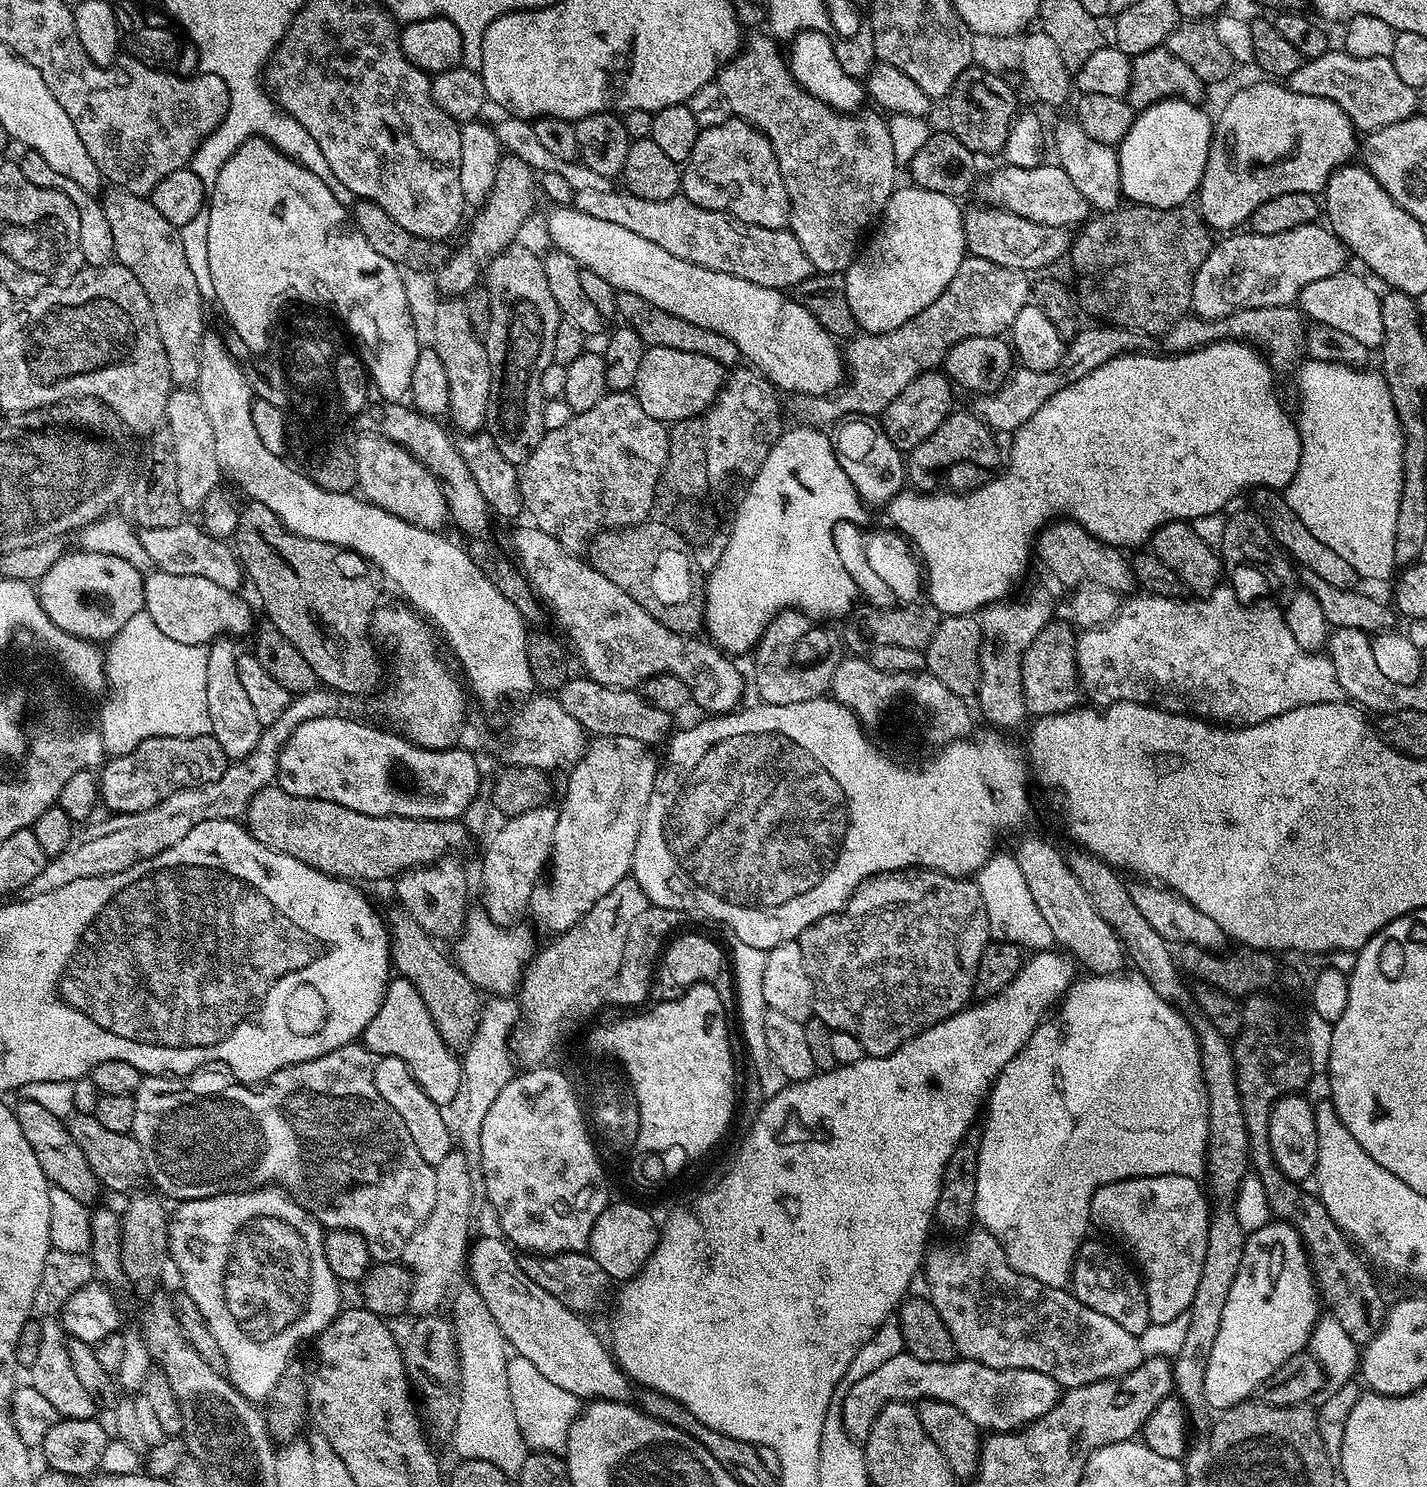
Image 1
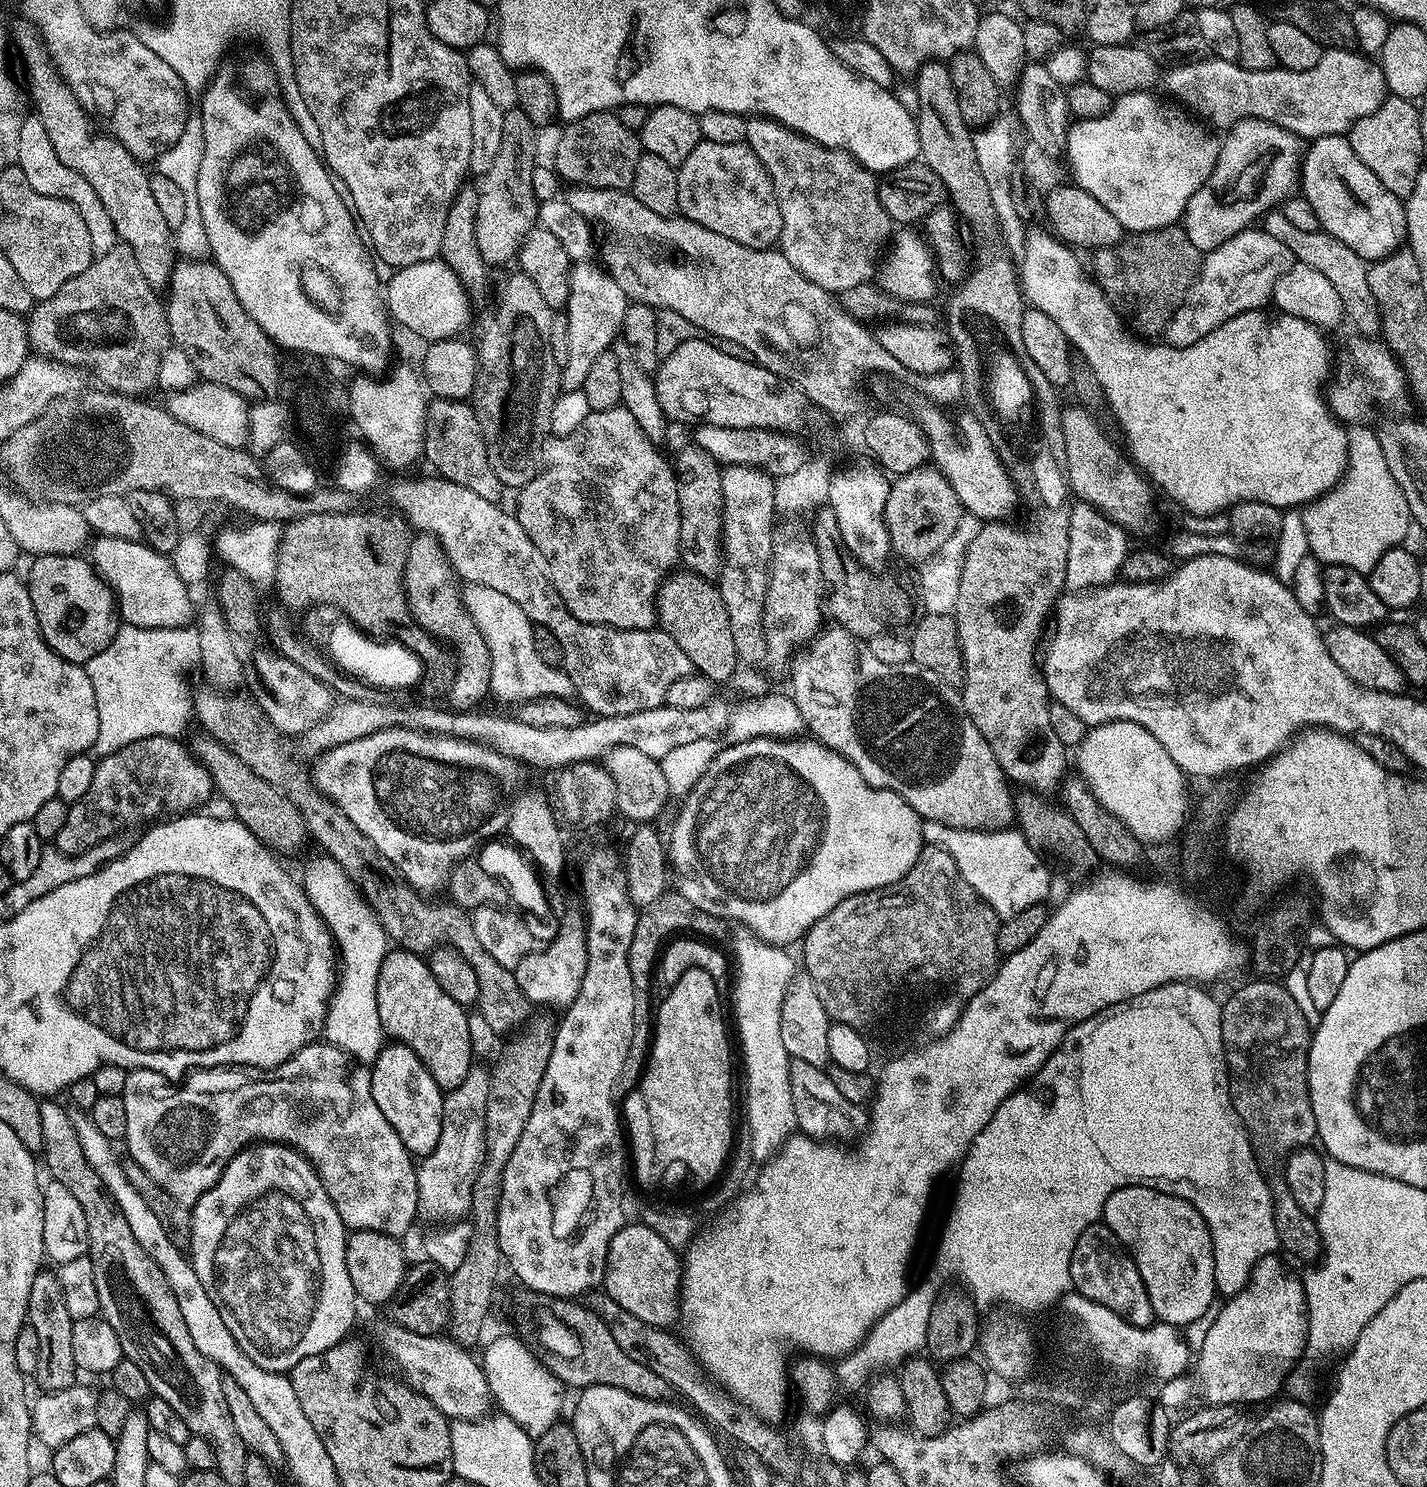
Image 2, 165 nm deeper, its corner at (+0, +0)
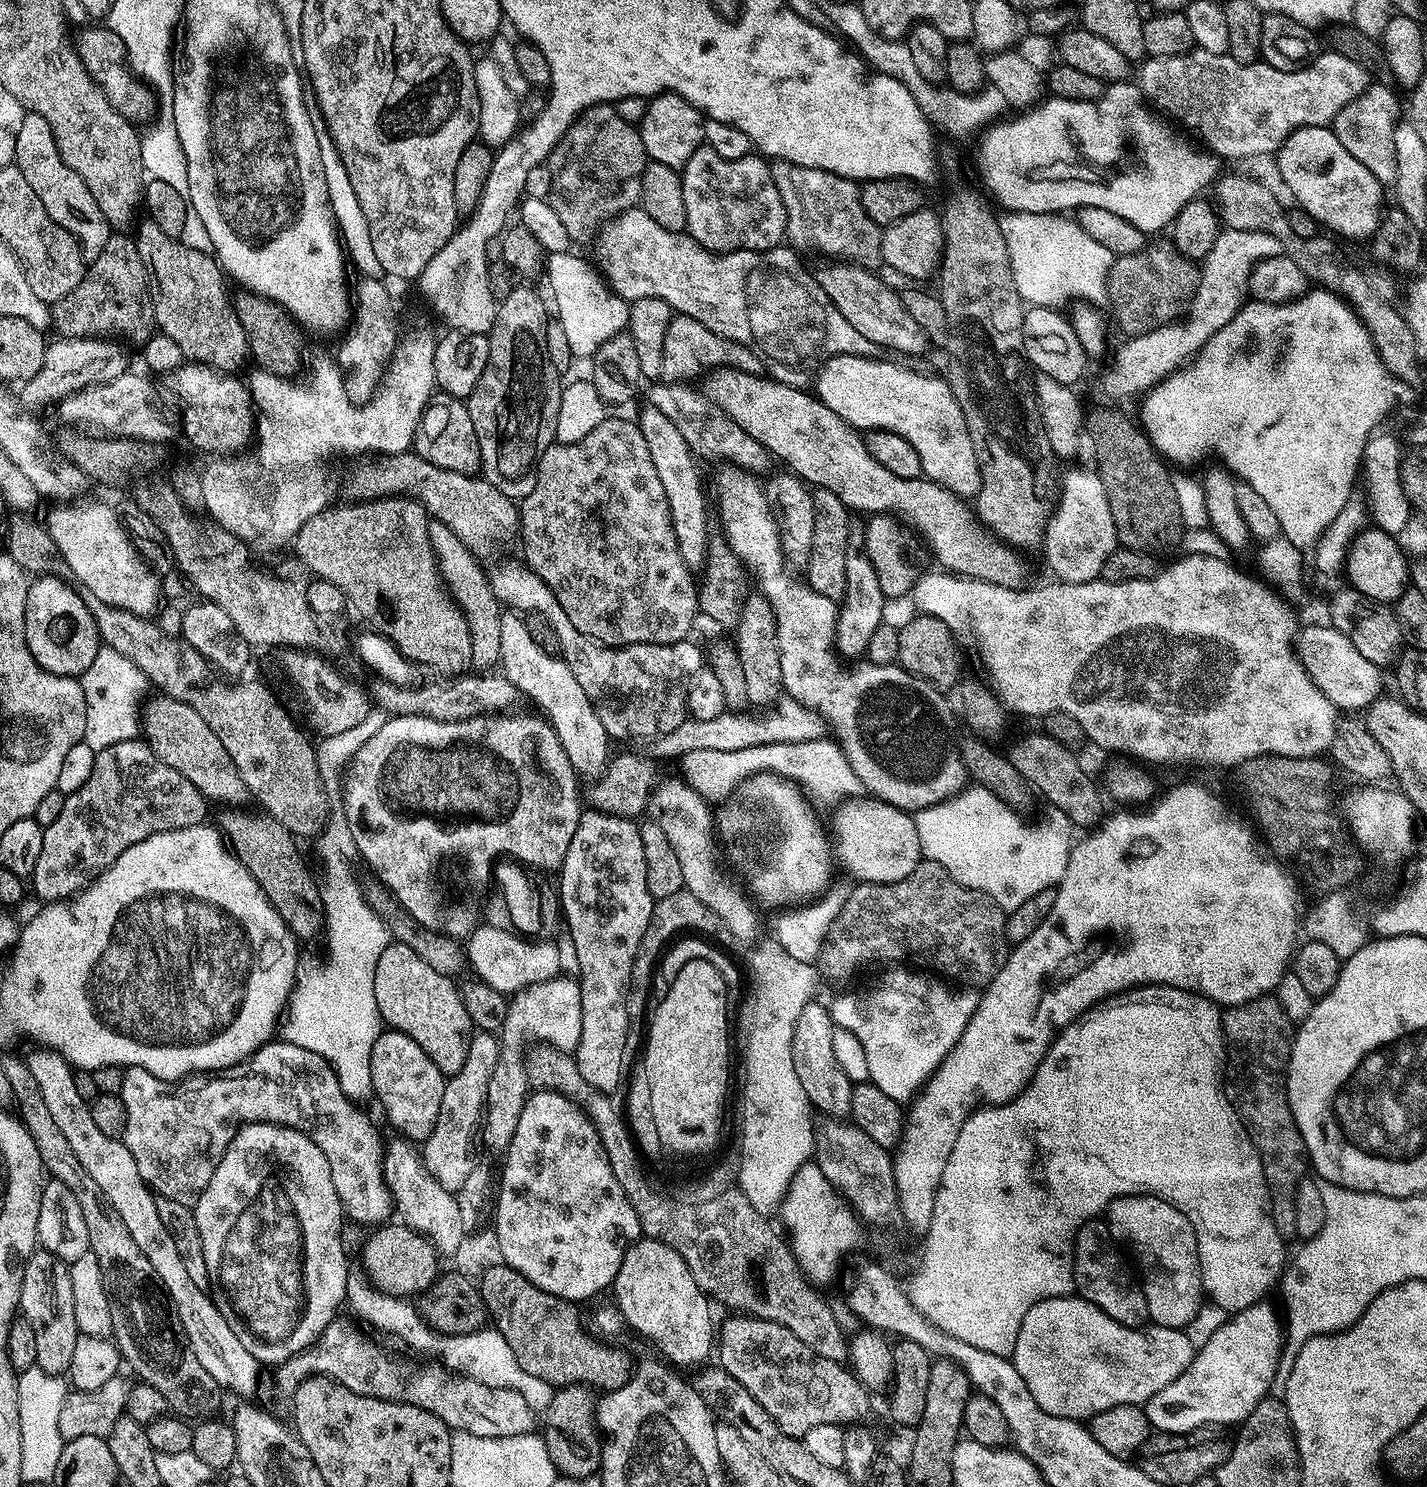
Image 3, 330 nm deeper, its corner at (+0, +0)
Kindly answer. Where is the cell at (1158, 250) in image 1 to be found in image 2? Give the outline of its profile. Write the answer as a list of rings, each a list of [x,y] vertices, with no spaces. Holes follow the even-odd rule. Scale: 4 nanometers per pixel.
[[[1179,223],[1150,232],[1133,232],[1117,244],[1095,249],[1090,272],[1096,285],[1115,306],[1121,320],[1144,338],[1156,338],[1167,328],[1188,289],[1200,273],[1202,253]]]

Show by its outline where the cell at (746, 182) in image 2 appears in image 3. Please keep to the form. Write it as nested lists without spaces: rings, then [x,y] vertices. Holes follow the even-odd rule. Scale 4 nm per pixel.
[[[707,146],[694,150],[682,169],[682,198],[686,202],[687,235],[693,236],[713,254],[765,252],[779,248],[788,231],[786,206],[782,206],[782,194],[778,194],[778,186],[772,177],[772,164],[760,154],[727,160],[714,154],[714,150]]]

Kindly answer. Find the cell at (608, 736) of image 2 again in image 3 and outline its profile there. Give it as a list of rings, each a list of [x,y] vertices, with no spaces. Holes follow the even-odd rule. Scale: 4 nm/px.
[[[789,695],[783,697],[779,703],[779,708],[781,712],[774,712],[770,716],[764,717],[763,720],[755,720],[752,714],[737,714],[727,710],[710,722],[691,718],[685,719],[685,724],[678,725],[679,723],[677,723],[675,727],[665,731],[655,741],[655,744],[657,743],[656,750],[662,756],[676,755],[678,758],[695,748],[746,750],[750,746],[758,746],[759,744],[797,744],[798,742],[825,739],[826,720],[815,709],[807,708],[805,704]]]

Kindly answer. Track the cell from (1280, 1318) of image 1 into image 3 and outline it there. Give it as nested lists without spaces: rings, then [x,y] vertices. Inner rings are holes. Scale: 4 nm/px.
[[[1268,1302],[1236,1312],[1228,1323],[1222,1326],[1222,1330],[1218,1330],[1218,1334],[1214,1334],[1214,1338],[1210,1338],[1210,1342],[1206,1342],[1206,1346],[1197,1351],[1188,1369],[1174,1382],[1170,1382],[1166,1390],[1158,1390],[1158,1394],[1154,1394],[1147,1404],[1143,1405],[1149,1425],[1160,1434],[1183,1434],[1192,1432],[1195,1428],[1208,1428],[1211,1424],[1243,1424],[1244,1419],[1258,1406],[1258,1402],[1269,1395],[1268,1387],[1271,1386],[1276,1372],[1278,1373],[1281,1344],[1282,1322],[1276,1318],[1276,1312]]]

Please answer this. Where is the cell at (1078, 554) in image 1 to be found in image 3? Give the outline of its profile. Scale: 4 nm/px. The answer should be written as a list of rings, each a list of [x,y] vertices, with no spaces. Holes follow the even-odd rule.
[[[828,356],[819,365],[815,395],[830,406],[838,418],[857,430],[885,428],[906,438],[918,453],[921,473],[927,479],[951,489],[960,497],[975,497],[980,490],[978,458],[968,437],[962,406],[958,406],[947,379],[884,359]]]

